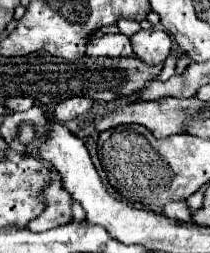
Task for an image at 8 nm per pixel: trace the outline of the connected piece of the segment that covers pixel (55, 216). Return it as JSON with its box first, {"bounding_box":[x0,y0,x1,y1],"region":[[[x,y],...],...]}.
{"bounding_box":[28,171,72,231],"region":[[[52,171],[52,181],[44,191],[44,199],[46,199],[46,209],[42,211],[40,217],[28,223],[30,231],[48,231],[52,227],[60,227],[72,221],[72,197],[62,189],[56,171]]]}

